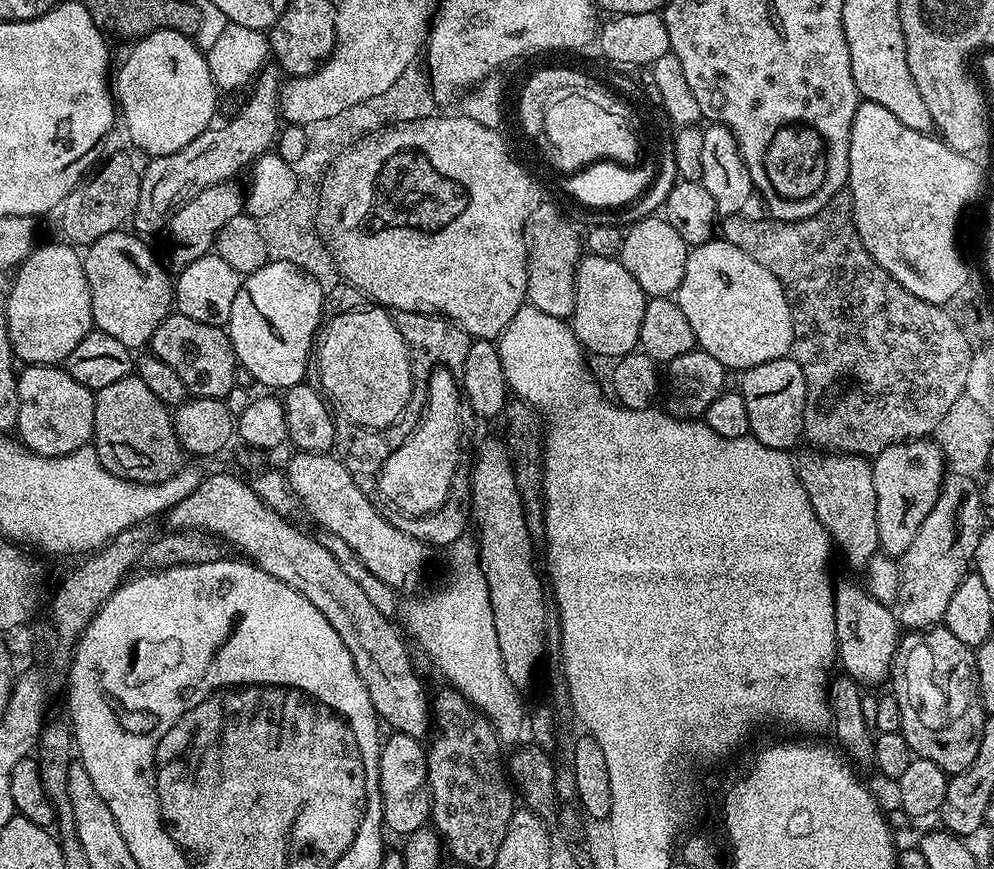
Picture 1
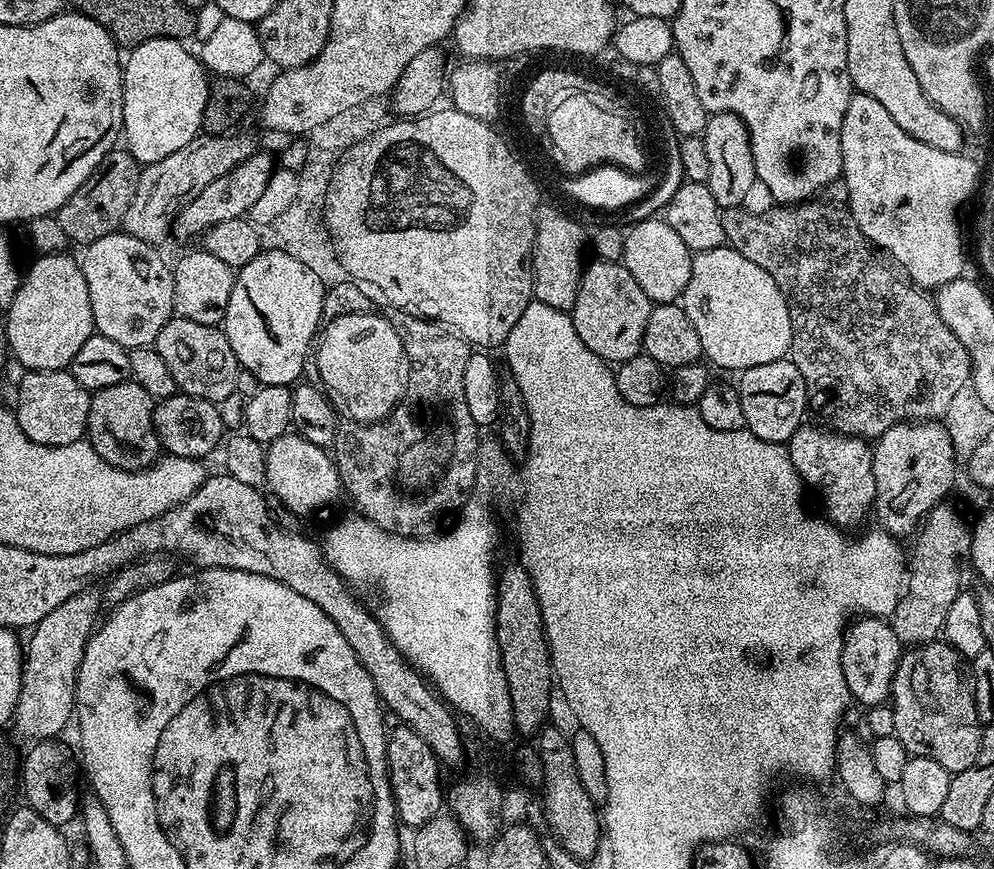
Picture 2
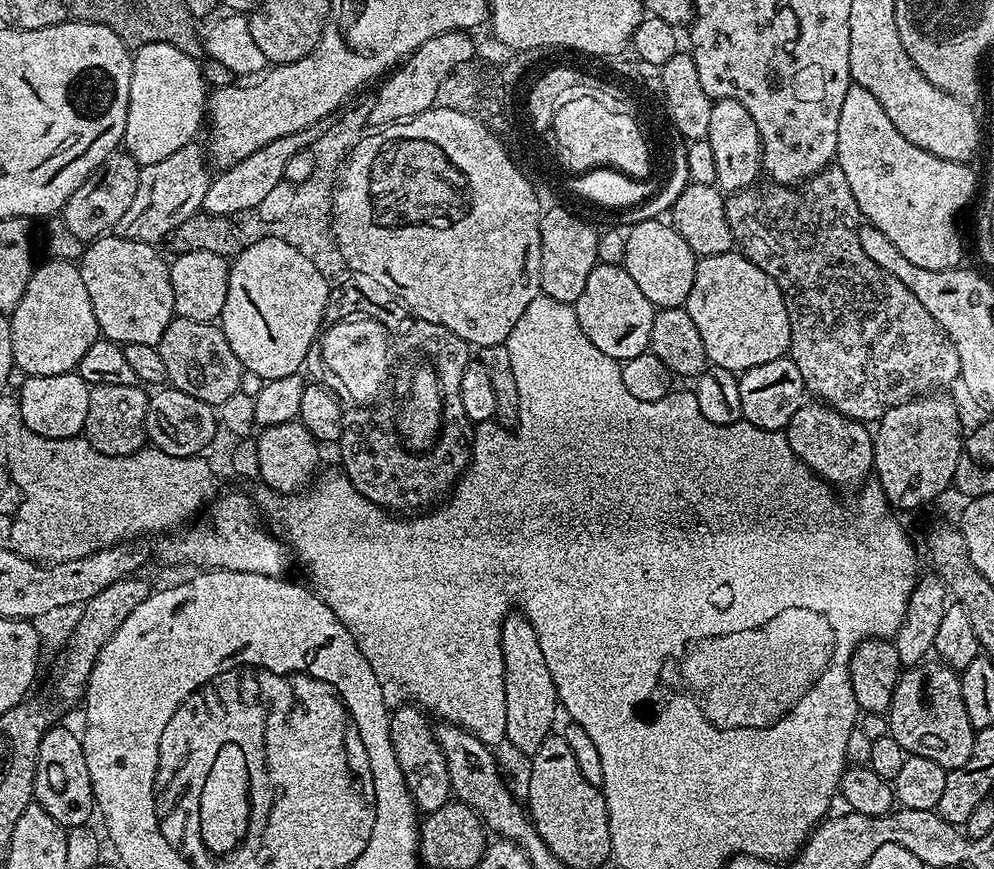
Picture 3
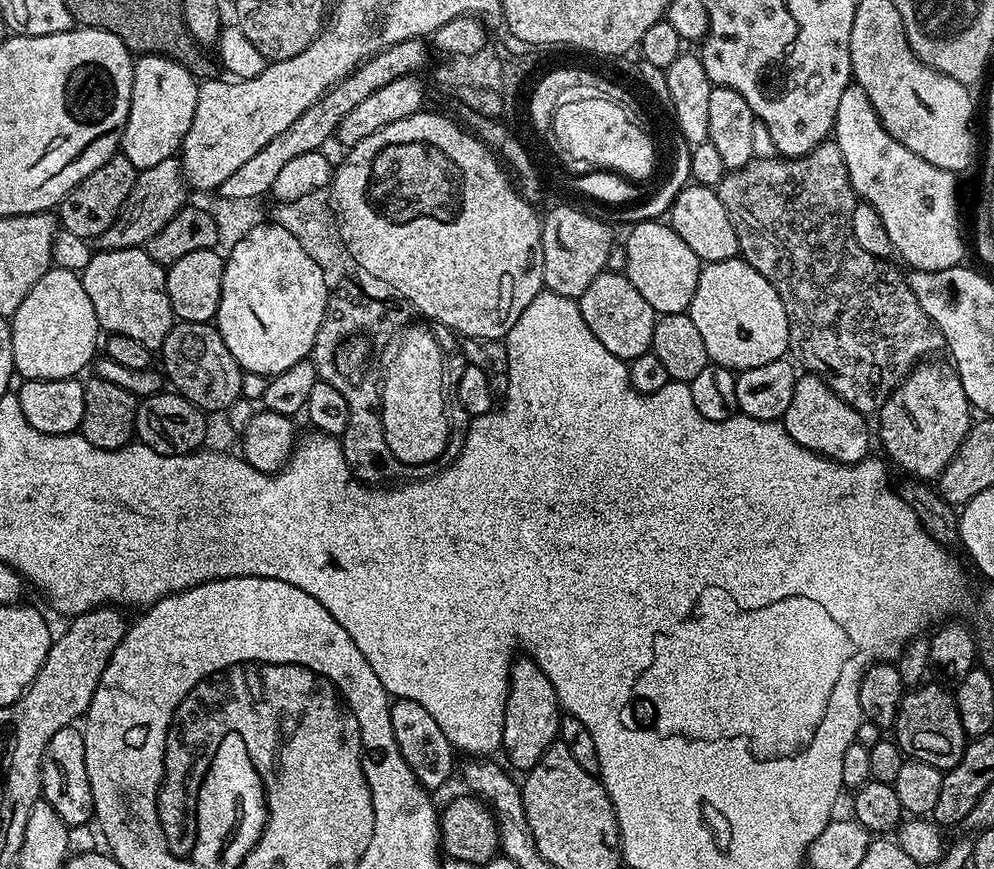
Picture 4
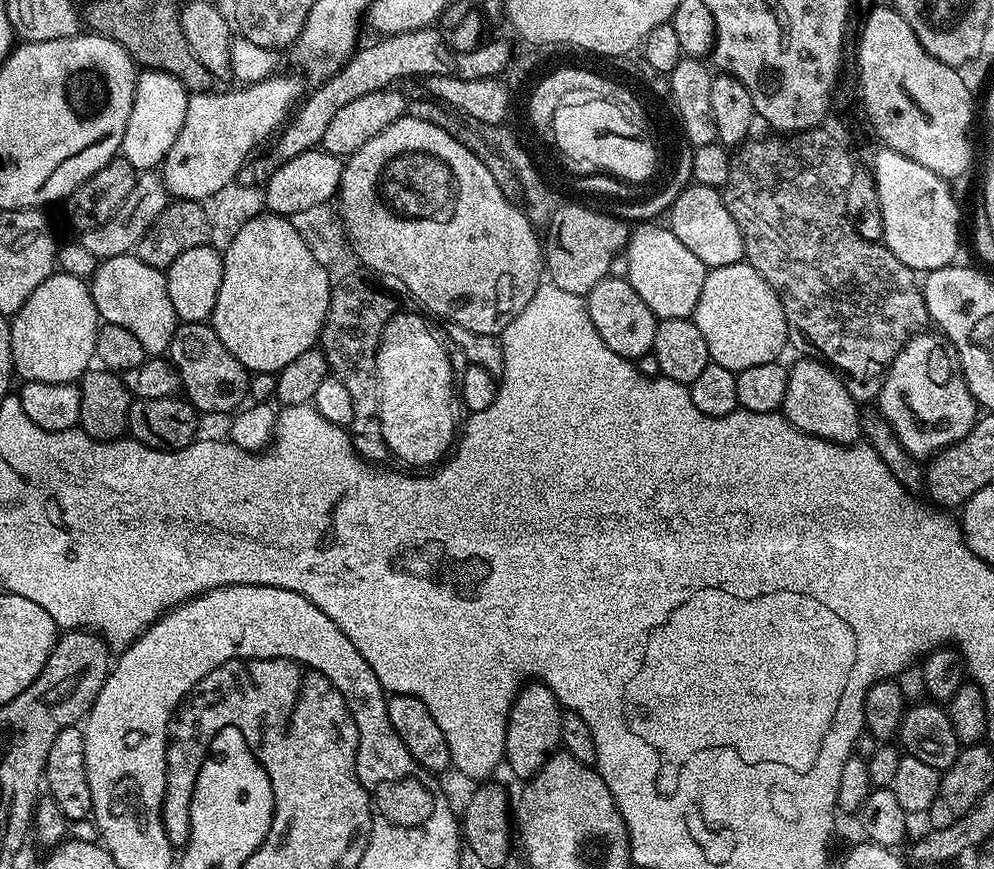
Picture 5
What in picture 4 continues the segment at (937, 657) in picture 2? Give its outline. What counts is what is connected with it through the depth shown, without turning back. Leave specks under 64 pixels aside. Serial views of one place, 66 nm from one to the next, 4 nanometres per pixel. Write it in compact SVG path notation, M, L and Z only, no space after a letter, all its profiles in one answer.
M925 682L905 691L896 715L894 739L905 757L918 762L930 762L930 766L947 770L958 766L964 753L966 737L962 730L962 718L958 718L955 695L949 689L947 692L943 683L935 683Z

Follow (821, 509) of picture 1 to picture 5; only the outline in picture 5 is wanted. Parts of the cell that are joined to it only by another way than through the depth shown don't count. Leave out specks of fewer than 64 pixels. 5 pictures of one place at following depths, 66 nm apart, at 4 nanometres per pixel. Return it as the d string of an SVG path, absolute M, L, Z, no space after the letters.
M800 358L796 365L788 368L788 381L786 382L786 398L782 415L790 421L800 432L829 440L835 444L854 444L861 439L860 417L861 409L858 402L846 390L843 379L833 369L829 368L822 360L815 358Z

